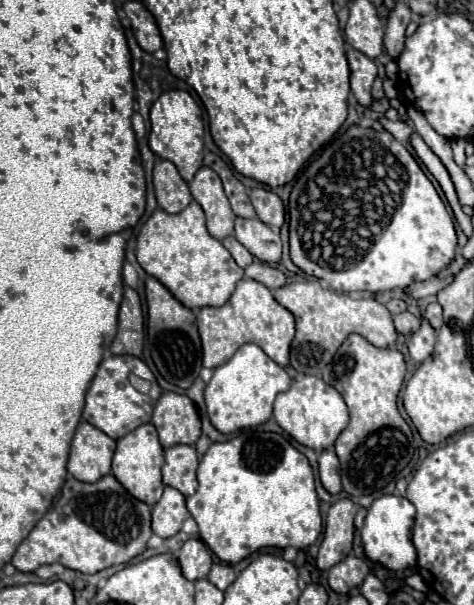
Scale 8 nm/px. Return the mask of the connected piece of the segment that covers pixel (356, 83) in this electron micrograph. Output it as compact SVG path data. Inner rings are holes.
M348 48L346 56L348 56L350 70L352 70L352 76L350 76L352 94L356 96L360 106L370 106L372 104L370 90L372 90L372 84L378 76L376 64L370 58L366 58L364 54L360 54L358 50L354 50L354 48Z

